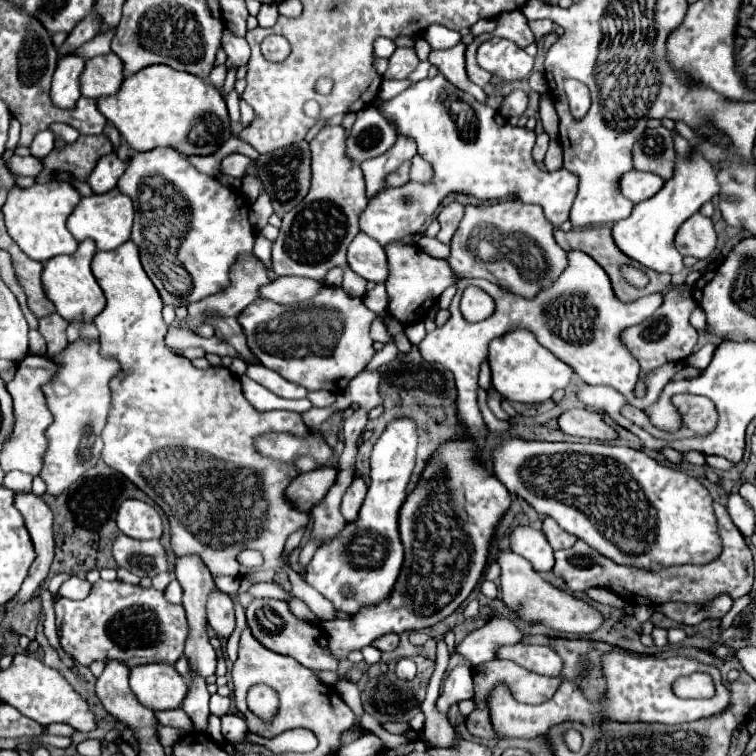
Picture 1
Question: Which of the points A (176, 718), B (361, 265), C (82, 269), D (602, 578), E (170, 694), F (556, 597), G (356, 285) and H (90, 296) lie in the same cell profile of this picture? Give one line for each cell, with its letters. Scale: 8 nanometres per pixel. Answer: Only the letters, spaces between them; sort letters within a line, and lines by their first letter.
A
B
C H
D
E
F
G

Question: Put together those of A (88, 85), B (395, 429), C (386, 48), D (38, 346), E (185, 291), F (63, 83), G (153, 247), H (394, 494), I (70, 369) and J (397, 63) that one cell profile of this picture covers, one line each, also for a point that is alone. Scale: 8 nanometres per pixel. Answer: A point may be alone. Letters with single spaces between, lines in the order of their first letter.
A
B H
C
D
E G
F
I
J

